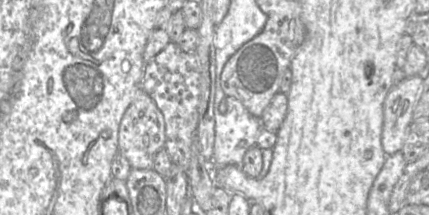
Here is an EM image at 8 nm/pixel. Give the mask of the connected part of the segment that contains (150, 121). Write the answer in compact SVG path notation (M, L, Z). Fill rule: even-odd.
M142 87L123 113L118 130L118 152L128 160L131 169L153 169L155 154L165 149L165 121L150 96Z

